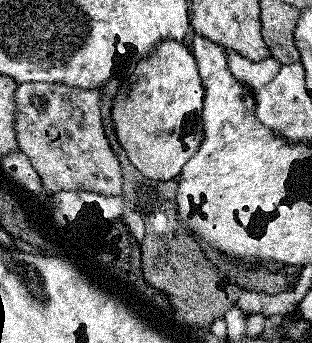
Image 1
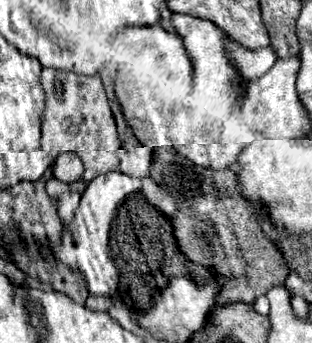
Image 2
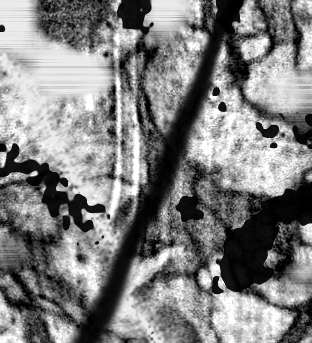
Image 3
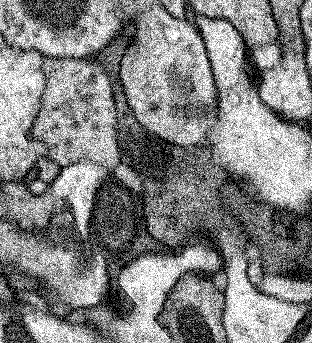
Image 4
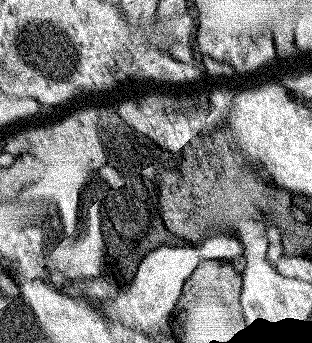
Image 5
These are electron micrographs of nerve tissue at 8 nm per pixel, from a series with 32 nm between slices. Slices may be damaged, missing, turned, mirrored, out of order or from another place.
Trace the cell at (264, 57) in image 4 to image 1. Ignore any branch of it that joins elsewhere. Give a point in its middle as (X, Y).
(256, 75)

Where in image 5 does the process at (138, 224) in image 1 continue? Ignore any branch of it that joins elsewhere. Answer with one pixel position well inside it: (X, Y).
(109, 174)

